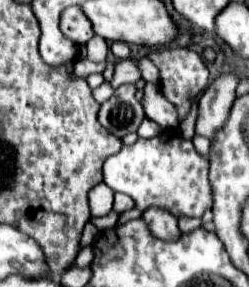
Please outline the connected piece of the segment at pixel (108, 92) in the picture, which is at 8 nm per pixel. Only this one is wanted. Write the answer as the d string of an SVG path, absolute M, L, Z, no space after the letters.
M103 82L99 88L95 88L93 90L93 96L95 96L95 100L99 102L99 104L103 104L103 102L107 102L111 96L113 96L113 86L109 84L109 82Z

